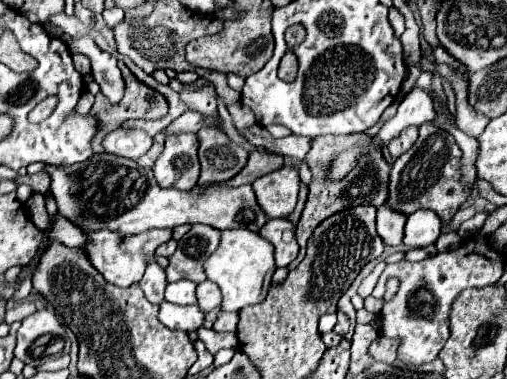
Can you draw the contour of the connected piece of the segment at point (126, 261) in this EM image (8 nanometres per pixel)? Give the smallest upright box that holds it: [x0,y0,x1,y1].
[84,230,172,288]

